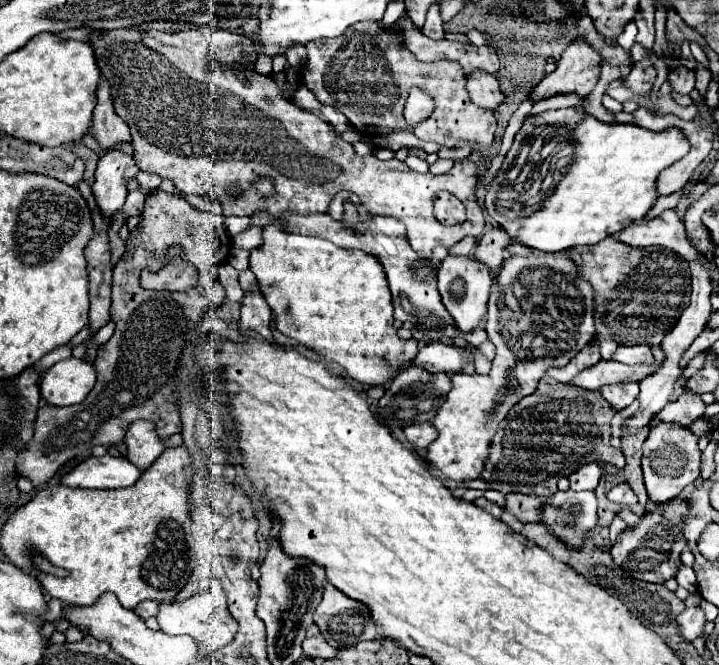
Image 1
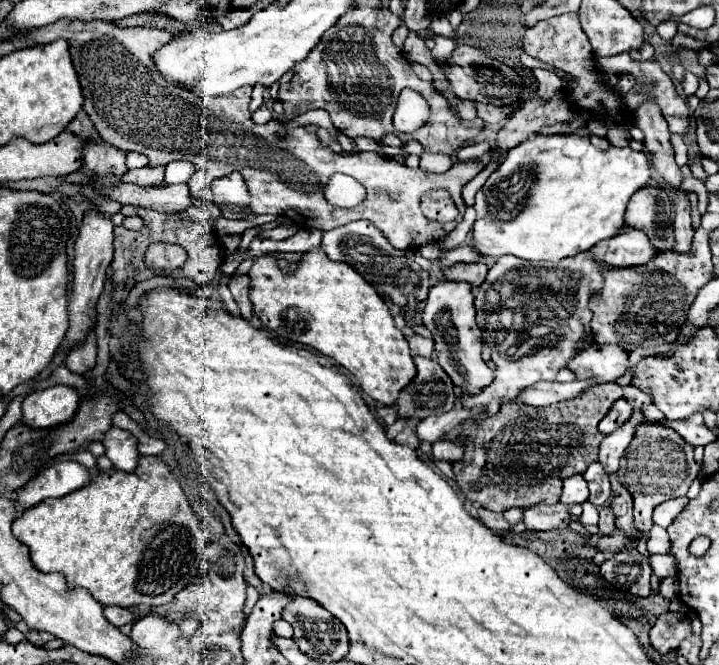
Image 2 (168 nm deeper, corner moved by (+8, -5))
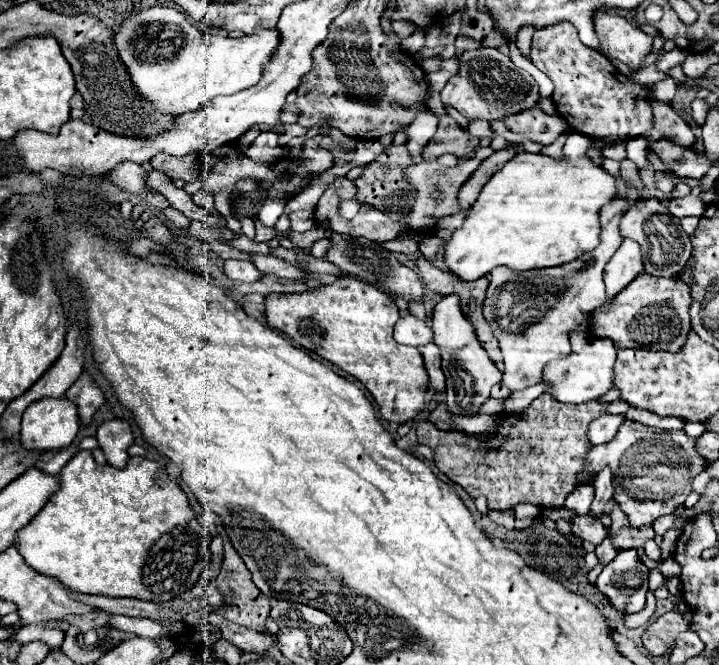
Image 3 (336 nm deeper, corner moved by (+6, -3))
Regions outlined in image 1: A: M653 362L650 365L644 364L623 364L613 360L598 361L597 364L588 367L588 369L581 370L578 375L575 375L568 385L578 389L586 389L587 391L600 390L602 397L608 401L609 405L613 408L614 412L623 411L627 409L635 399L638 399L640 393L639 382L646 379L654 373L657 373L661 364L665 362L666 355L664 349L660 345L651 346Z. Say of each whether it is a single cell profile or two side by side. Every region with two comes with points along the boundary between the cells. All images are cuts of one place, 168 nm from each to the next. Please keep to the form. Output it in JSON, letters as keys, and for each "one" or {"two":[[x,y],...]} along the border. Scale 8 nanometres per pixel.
{"A":{"two":[[638,384],[631,381],[605,384],[599,389]]}}

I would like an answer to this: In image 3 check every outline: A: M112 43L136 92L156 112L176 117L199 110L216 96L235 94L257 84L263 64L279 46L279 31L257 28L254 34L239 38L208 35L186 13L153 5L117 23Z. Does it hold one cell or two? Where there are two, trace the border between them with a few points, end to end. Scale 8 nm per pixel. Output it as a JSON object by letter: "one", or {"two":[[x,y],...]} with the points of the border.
{"A":"one"}

